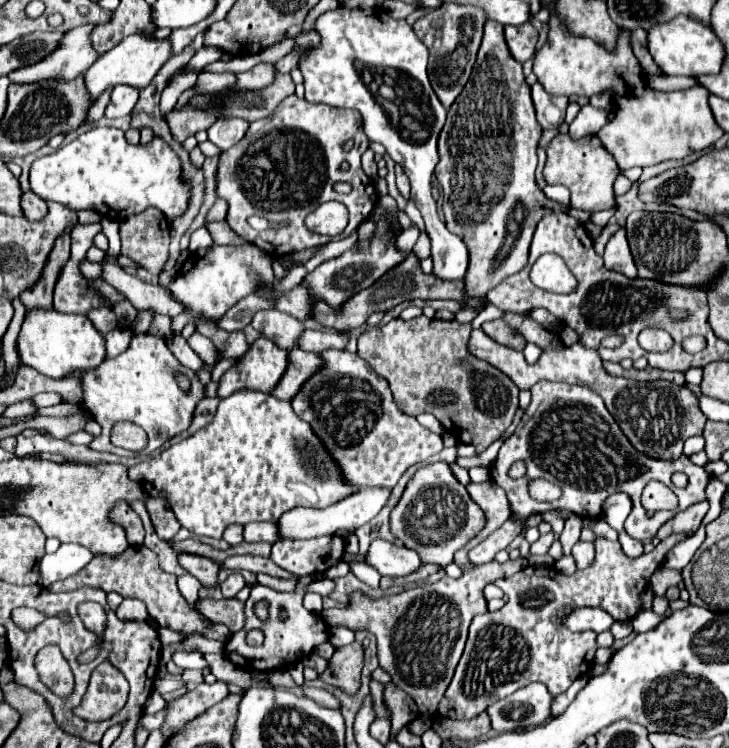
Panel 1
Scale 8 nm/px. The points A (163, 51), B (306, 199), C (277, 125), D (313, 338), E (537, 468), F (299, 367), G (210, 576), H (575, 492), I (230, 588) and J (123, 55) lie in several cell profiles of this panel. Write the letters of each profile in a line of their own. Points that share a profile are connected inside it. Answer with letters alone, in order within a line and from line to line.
A J
B C
D
E H
F
G
I

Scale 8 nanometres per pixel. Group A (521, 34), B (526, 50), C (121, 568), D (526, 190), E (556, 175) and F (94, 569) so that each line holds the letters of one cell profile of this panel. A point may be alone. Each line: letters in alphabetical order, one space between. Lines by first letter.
A B
C F
D
E

